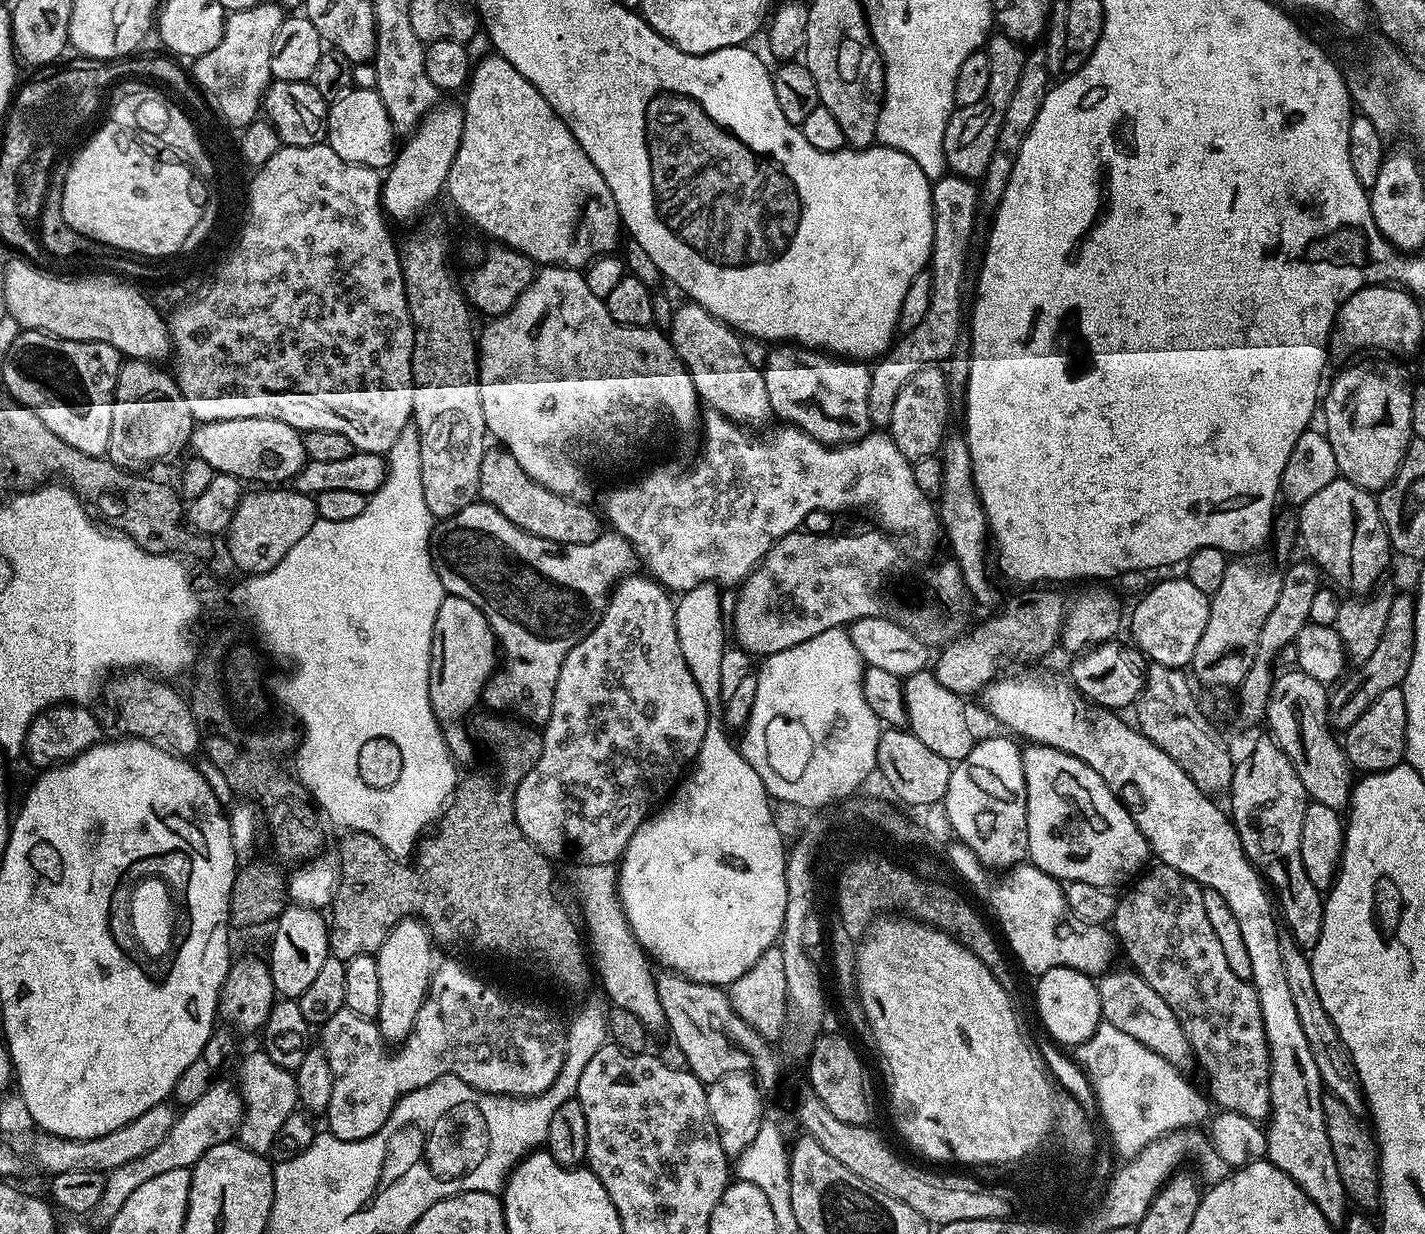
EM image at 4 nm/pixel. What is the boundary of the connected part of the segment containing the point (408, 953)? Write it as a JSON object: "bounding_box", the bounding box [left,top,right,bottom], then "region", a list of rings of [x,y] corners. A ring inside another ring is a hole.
{"bounding_box":[374,918,434,1045],"region":[[[405,918],[388,931],[388,937],[382,942],[380,951],[375,953],[382,1003],[378,1006],[378,1014],[374,1019],[380,1028],[381,1038],[389,1045],[403,1044],[404,1039],[414,1030],[418,1010],[422,1010],[424,999],[428,997],[428,986],[432,982],[432,944],[434,945],[434,937],[423,920]]]}

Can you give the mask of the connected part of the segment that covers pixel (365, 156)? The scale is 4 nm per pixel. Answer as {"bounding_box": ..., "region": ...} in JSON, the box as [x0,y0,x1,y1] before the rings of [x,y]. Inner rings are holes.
{"bounding_box":[326,87,398,170],"region":[[[353,87],[342,98],[331,101],[328,110],[328,134],[326,142],[342,158],[351,164],[361,164],[367,168],[387,170],[398,151],[398,133],[392,127],[390,114],[386,114],[386,106],[377,94],[375,87]]]}

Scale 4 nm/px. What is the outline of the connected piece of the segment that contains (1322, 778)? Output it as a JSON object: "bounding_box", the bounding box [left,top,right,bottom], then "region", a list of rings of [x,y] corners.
{"bounding_box":[1264,671,1354,810],"region":[[[1291,671],[1281,676],[1279,673],[1272,682],[1264,715],[1266,725],[1272,731],[1269,732],[1271,739],[1292,760],[1298,778],[1302,778],[1302,786],[1308,791],[1309,801],[1337,810],[1347,809],[1354,787],[1354,769],[1329,721],[1329,689],[1318,682],[1318,678],[1310,678],[1310,674]]]}

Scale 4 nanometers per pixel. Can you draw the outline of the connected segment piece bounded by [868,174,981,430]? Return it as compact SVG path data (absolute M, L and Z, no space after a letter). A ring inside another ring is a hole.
M945 174L932 184L932 259L930 275L930 310L914 330L903 333L888 349L887 353L875 361L870 378L870 414L877 429L884 430L892 423L894 398L898 390L914 378L923 368L930 368L946 362L956 351L960 340L960 327L966 324L966 300L964 304L964 275L968 272L968 251L972 248L972 235L976 232L976 208L981 207L980 193L971 179Z

